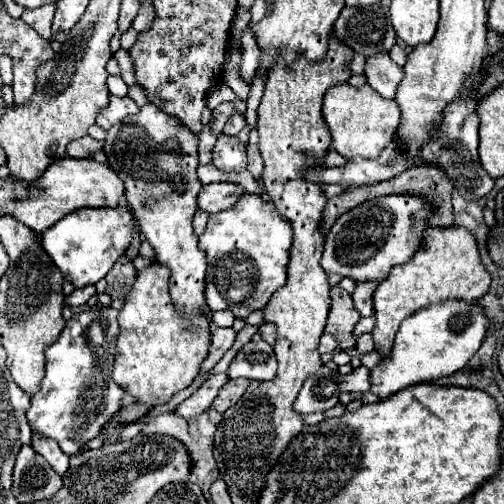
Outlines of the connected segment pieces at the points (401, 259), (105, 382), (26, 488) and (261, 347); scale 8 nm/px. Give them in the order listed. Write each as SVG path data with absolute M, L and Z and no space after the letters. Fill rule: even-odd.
M390 194L364 202L334 222L326 236L320 266L328 274L336 272L340 276L348 276L356 284L382 282L392 266L404 264L416 254L424 232L430 228L430 218L432 202L424 200L424 196Z
M102 306L98 310L82 310L72 314L60 338L46 348L46 376L42 388L32 396L26 412L28 422L40 434L58 442L66 454L74 454L82 444L96 438L108 418L120 408L124 390L112 382L112 362L118 336L118 310ZM100 324L104 334L90 336L90 326Z
M24 444L18 452L14 466L14 484L12 492L18 502L36 502L54 496L62 486L62 478L54 468L32 450L30 444Z
M264 340L248 342L246 346L242 346L228 368L228 376L260 382L272 380L276 376L276 356L272 346Z

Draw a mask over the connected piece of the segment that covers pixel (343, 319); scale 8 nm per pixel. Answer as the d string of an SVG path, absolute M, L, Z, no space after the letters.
M334 286L330 290L330 298L332 298L332 306L330 306L328 322L326 322L326 332L330 332L338 340L342 350L348 350L354 346L352 330L354 330L356 322L360 320L360 316L354 310L352 296L348 292L344 292L342 288Z

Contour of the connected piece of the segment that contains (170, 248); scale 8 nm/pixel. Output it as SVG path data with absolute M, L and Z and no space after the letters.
M152 102L144 104L136 116L128 116L128 120L122 120L116 124L116 128L108 130L108 138L104 142L104 154L108 156L108 164L116 170L116 174L126 184L126 198L136 208L136 218L140 224L142 234L154 248L154 260L160 266L166 266L170 270L170 296L174 310L180 316L192 318L194 314L208 318L210 308L206 304L206 256L198 248L198 238L192 232L192 218L196 212L196 196L202 188L196 166L198 166L198 138L192 136L192 132L186 132L186 128L176 120L174 116L162 112Z

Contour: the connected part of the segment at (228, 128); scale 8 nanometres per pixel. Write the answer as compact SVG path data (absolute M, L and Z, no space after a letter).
M234 114L232 118L230 118L230 122L224 126L224 134L230 134L230 136L238 136L238 132L242 130L246 126L246 122L244 122L244 116L242 114Z

